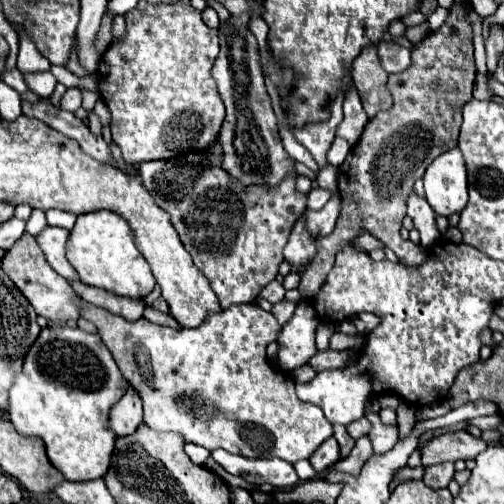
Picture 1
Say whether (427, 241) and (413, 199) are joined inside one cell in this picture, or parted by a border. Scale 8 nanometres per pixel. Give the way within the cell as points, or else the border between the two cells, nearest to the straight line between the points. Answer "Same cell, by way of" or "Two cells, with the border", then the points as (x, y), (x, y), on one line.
Same cell, by way of (422, 227)

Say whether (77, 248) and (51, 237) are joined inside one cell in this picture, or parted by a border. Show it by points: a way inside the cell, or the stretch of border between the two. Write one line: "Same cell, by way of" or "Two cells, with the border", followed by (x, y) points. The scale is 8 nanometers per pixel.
Two cells, with the border (70, 231), (66, 258), (68, 258), (70, 264), (72, 264), (72, 266), (74, 267), (74, 270), (76, 270), (76, 272), (78, 273), (79, 281)

